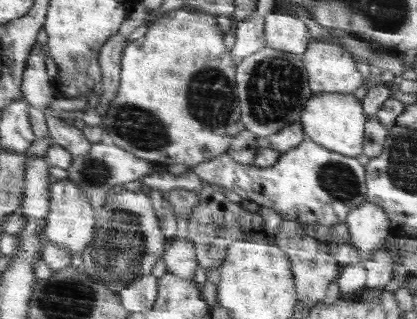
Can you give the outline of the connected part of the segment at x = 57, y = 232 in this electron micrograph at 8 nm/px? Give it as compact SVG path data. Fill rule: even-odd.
M67 179L54 180L51 186L51 210L46 219L43 236L46 241L63 246L72 256L80 255L94 240L97 232L97 211L89 203L85 193Z

